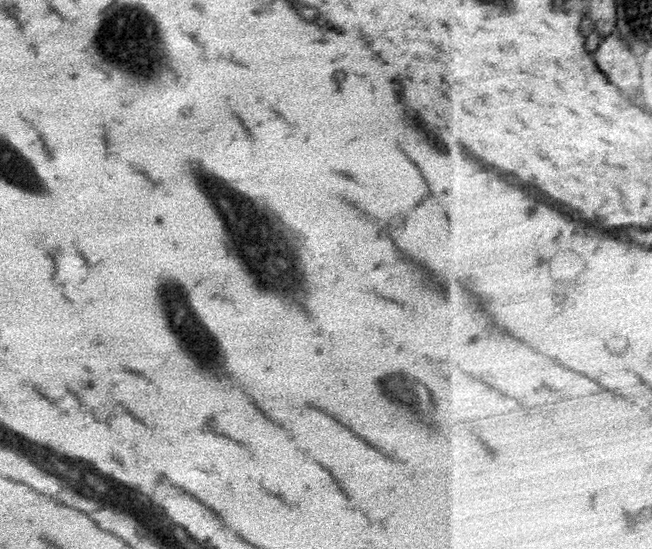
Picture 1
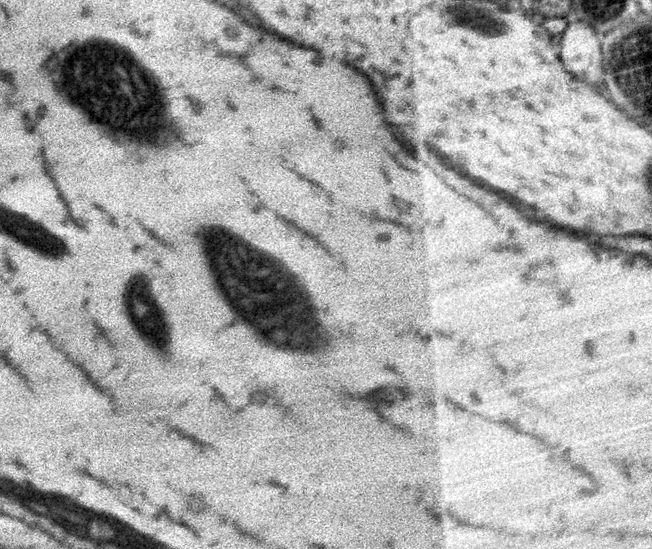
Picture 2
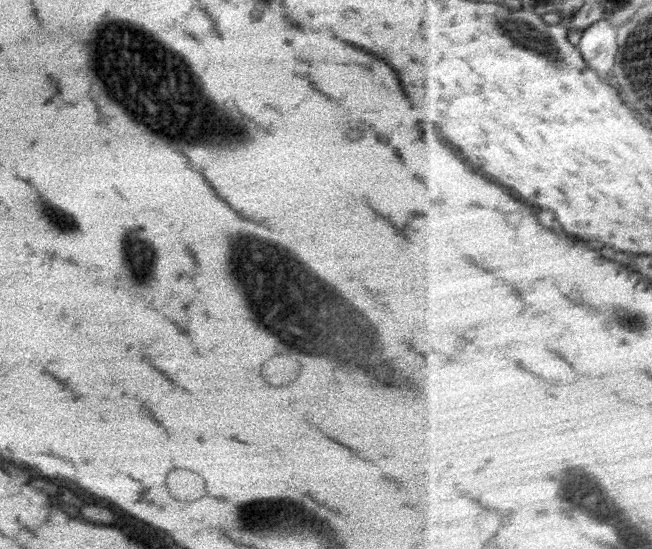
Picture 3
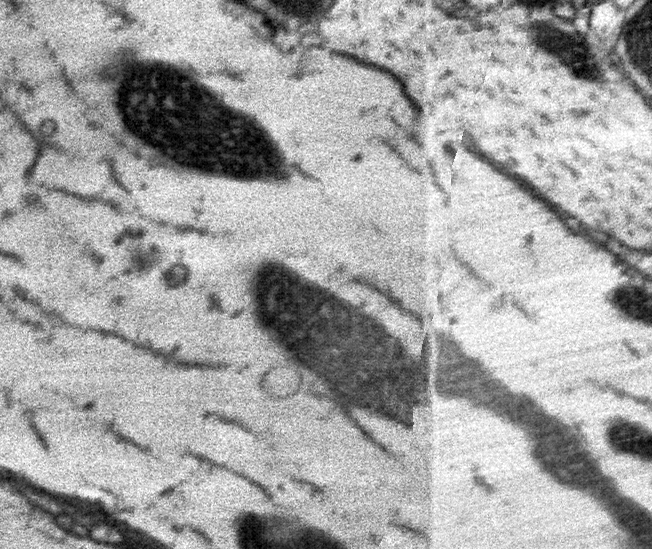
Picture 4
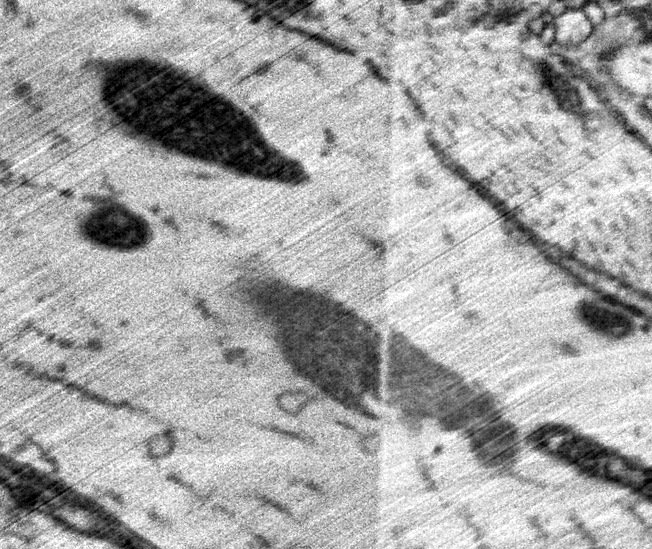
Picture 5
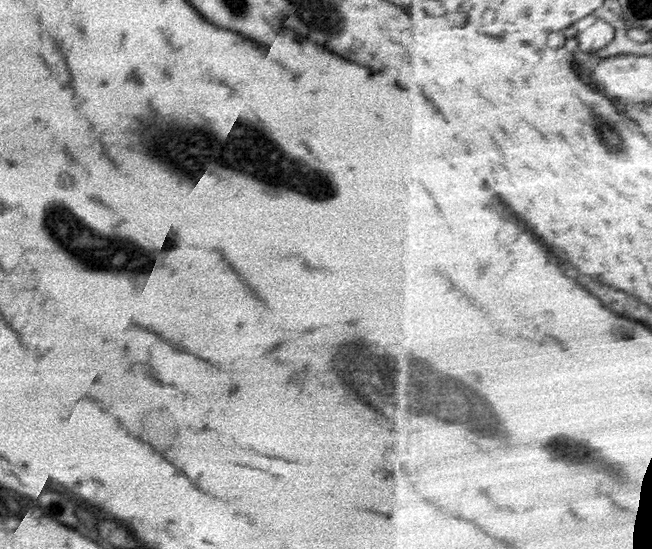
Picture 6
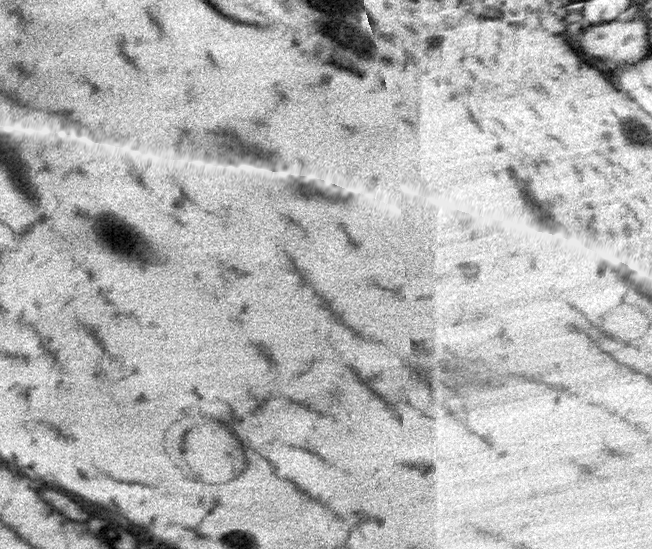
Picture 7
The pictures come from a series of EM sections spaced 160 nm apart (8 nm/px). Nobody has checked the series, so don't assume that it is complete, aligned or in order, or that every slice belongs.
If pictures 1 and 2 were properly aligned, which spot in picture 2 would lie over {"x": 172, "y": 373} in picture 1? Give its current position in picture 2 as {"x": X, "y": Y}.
{"x": 156, "y": 401}

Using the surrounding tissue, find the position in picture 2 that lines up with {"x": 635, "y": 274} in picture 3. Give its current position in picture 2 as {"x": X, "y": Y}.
{"x": 635, "y": 267}

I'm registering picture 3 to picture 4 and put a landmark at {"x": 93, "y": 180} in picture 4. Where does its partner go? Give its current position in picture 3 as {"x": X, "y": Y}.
{"x": 96, "y": 169}

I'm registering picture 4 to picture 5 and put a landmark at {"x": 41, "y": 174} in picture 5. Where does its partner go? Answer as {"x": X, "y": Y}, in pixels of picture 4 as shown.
{"x": 77, "y": 203}

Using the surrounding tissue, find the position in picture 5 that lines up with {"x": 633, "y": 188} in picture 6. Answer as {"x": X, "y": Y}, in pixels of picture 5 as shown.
{"x": 613, "y": 176}

